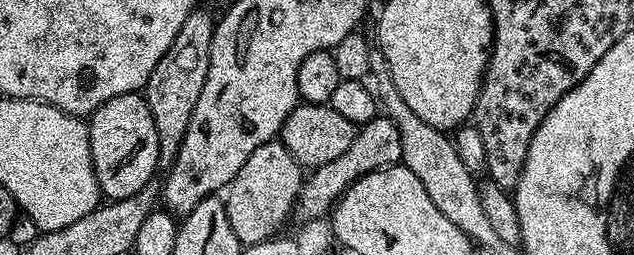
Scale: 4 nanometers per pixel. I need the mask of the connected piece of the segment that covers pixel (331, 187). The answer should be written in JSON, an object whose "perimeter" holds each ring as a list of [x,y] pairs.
{"perimeter":[[[376,115],[357,130],[353,144],[335,161],[316,168],[299,191],[295,215],[300,222],[322,219],[330,214],[340,196],[360,177],[371,171],[396,166],[402,160],[402,147],[397,126],[386,115]]]}

